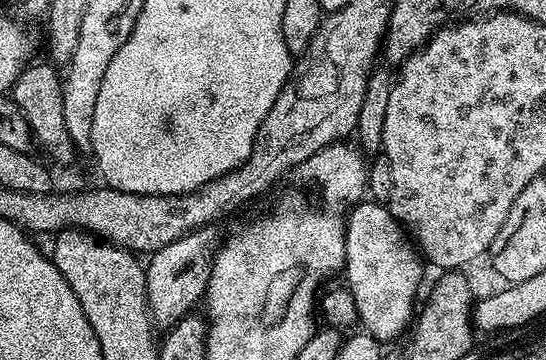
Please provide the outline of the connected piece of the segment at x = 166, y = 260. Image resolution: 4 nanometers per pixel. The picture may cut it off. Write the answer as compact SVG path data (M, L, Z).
M210 225L200 227L198 231L190 231L189 234L179 237L179 241L171 241L171 245L163 245L163 249L152 252L148 256L145 267L145 295L149 299L149 316L153 318L154 324L158 328L170 329L175 326L186 315L194 310L193 306L200 304L205 297L205 289L211 265L213 264L213 253L219 243L218 228Z

